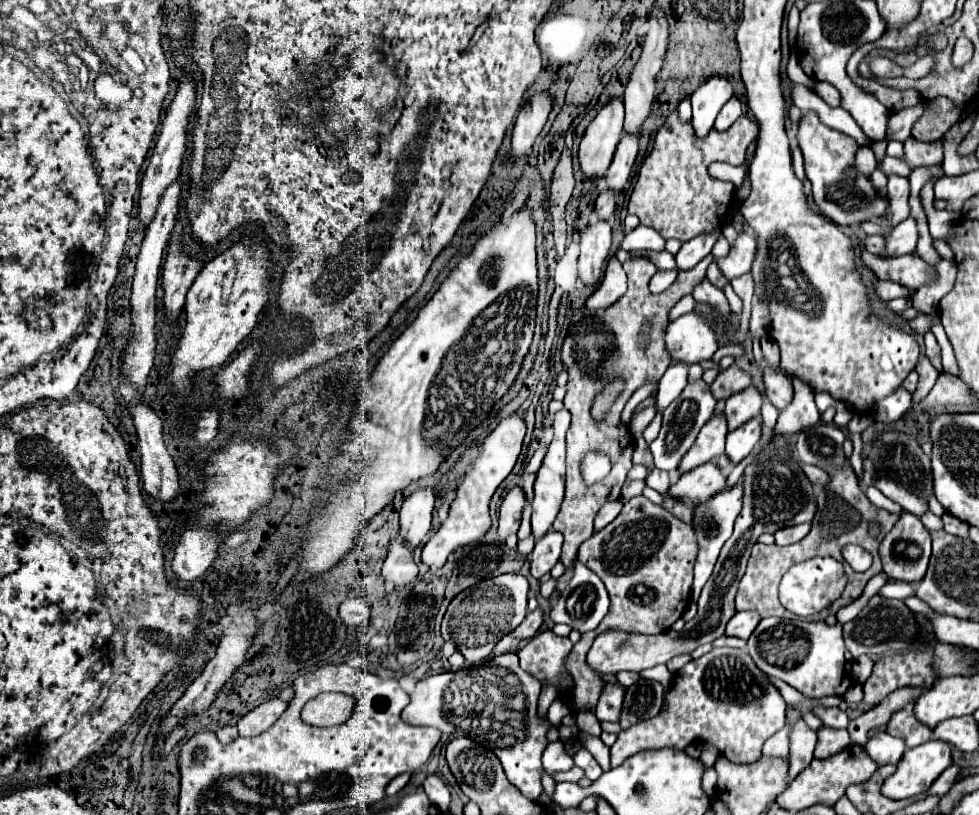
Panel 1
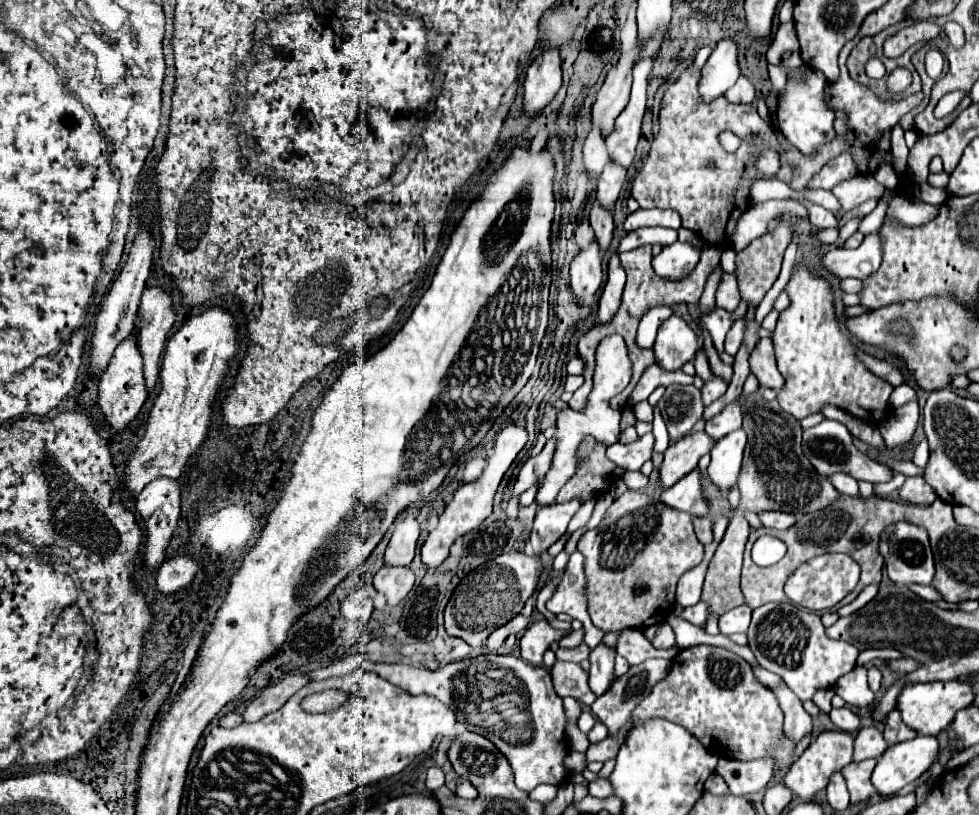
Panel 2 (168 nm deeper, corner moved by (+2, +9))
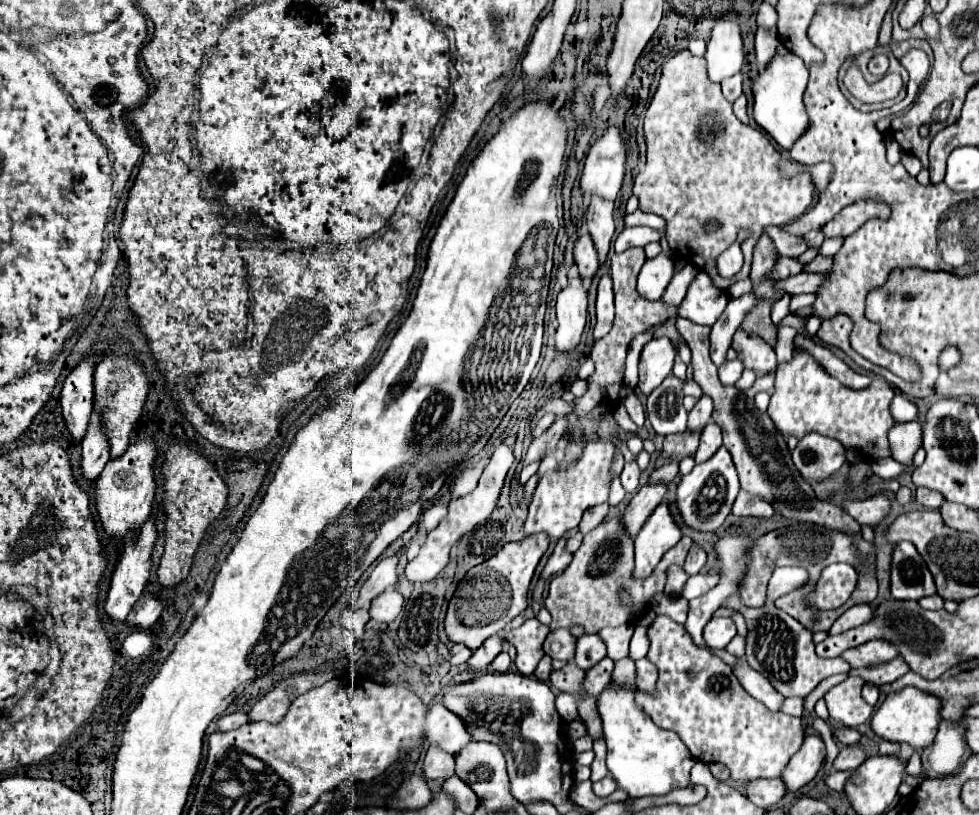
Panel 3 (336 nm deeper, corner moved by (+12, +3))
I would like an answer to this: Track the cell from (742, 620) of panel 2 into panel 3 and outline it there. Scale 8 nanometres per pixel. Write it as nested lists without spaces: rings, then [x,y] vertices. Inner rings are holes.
[[[712,617],[704,627],[704,641],[712,649],[726,649],[736,635],[736,625],[730,617]]]

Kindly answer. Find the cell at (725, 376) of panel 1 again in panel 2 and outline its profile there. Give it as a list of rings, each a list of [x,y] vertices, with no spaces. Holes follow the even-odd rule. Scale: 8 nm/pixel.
[[[716,375],[710,381],[706,381],[704,387],[702,387],[702,401],[704,401],[704,405],[710,405],[720,395],[724,395],[726,387],[728,387],[728,381],[722,379],[722,377],[716,377]]]

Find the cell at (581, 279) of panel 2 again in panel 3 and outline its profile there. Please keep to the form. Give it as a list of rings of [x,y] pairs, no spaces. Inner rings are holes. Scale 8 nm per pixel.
[[[580,277],[572,279],[570,285],[558,295],[556,315],[556,353],[570,355],[578,347],[586,325],[586,289]]]

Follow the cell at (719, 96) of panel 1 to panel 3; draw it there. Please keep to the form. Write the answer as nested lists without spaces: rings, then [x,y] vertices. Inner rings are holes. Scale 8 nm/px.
[[[718,21],[712,29],[712,39],[706,51],[708,77],[712,81],[722,81],[724,77],[736,75],[744,65],[742,35],[736,21]]]

